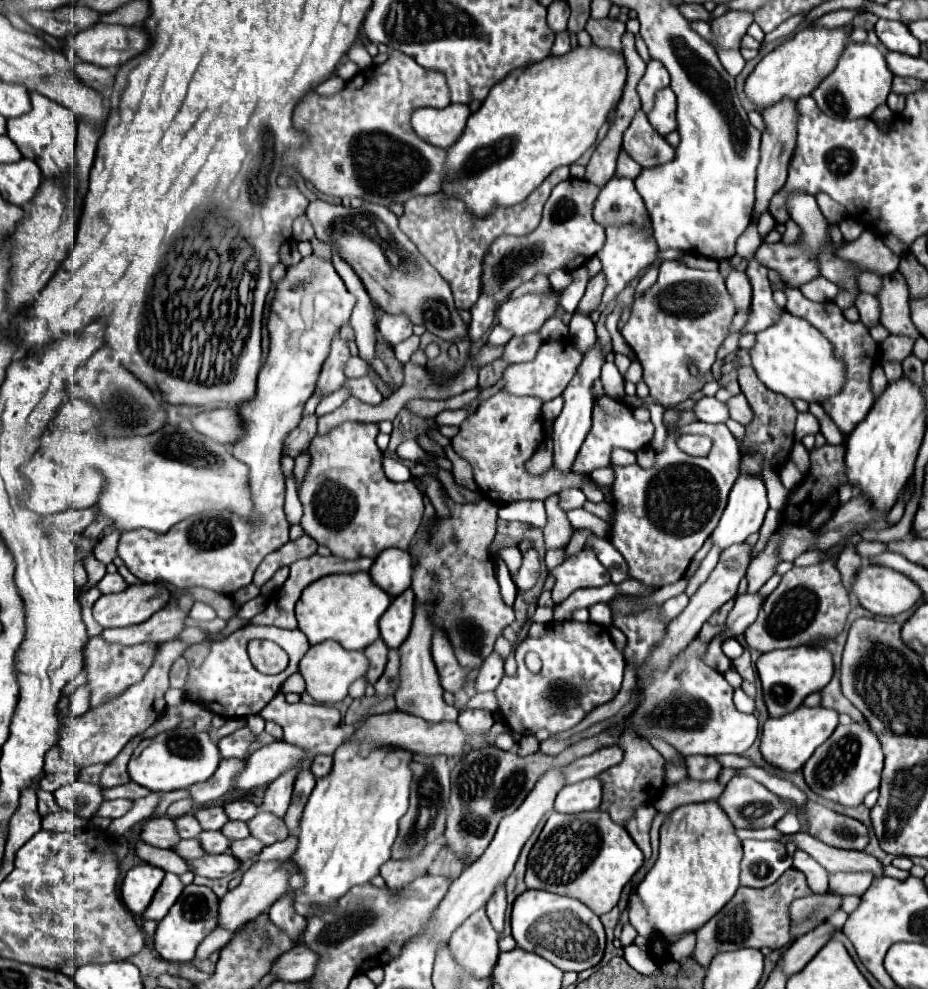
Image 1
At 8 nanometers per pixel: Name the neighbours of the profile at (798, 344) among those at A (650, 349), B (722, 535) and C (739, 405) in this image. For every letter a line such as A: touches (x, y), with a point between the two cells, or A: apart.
A: apart
B: apart
C: apart

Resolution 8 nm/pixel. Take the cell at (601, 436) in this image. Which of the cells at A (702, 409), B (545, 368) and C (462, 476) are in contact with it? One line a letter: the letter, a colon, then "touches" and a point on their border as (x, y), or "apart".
A: apart
B: apart
C: apart

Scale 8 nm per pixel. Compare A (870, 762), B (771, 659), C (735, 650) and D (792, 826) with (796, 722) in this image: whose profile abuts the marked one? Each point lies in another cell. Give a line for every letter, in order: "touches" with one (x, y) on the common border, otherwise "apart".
A: touches (819, 746)
B: touches (787, 712)
C: apart
D: apart

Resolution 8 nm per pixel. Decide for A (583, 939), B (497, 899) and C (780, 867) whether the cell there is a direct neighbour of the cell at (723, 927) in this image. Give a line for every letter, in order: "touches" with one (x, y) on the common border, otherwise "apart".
A: apart
B: apart
C: touches (769, 884)

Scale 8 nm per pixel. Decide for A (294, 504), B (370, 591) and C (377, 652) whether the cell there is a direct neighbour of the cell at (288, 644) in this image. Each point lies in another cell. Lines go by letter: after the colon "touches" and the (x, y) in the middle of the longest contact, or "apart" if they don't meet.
A: apart
B: touches (305, 635)
C: apart

